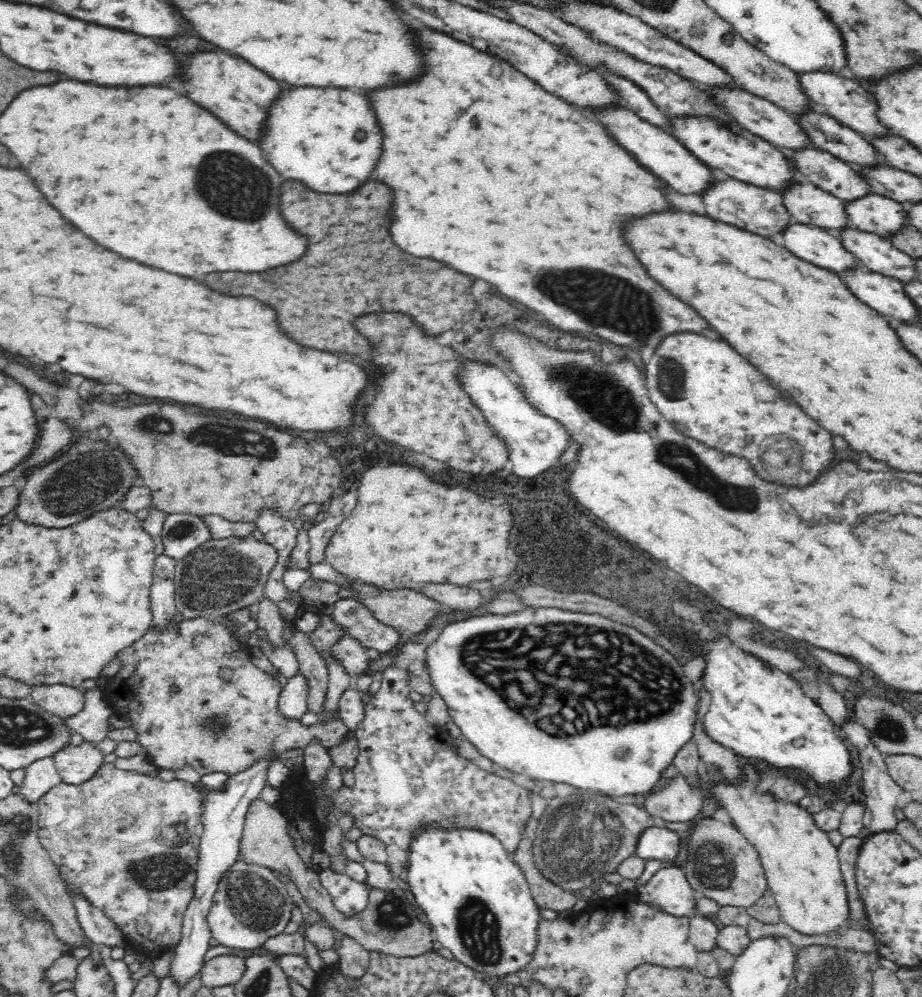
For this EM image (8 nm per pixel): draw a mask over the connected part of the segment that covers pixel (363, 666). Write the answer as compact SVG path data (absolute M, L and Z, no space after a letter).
M345 635L329 645L325 652L328 652L332 658L336 658L338 665L354 677L364 674L368 669L369 658L363 649L364 647L356 639Z

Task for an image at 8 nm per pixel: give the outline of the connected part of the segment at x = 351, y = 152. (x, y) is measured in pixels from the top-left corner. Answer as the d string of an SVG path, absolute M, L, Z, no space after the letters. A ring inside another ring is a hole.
M284 86L268 106L256 144L264 161L282 174L284 180L293 180L307 190L322 194L342 194L358 188L362 180L370 178L370 164L374 164L374 156L378 156L378 132L374 132L374 120L370 120L370 112L366 112L364 96L332 86Z

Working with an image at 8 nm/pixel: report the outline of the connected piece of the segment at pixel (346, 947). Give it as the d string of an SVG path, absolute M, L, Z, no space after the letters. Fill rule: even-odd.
M337 933L335 951L339 964L348 976L362 976L369 962L369 950L346 934Z

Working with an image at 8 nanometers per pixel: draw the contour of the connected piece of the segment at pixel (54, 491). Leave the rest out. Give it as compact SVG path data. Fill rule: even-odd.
M80 442L58 454L54 462L30 474L19 489L13 510L25 523L60 528L74 524L91 513L116 506L122 494L132 486L136 470L122 450L112 450L106 442Z

